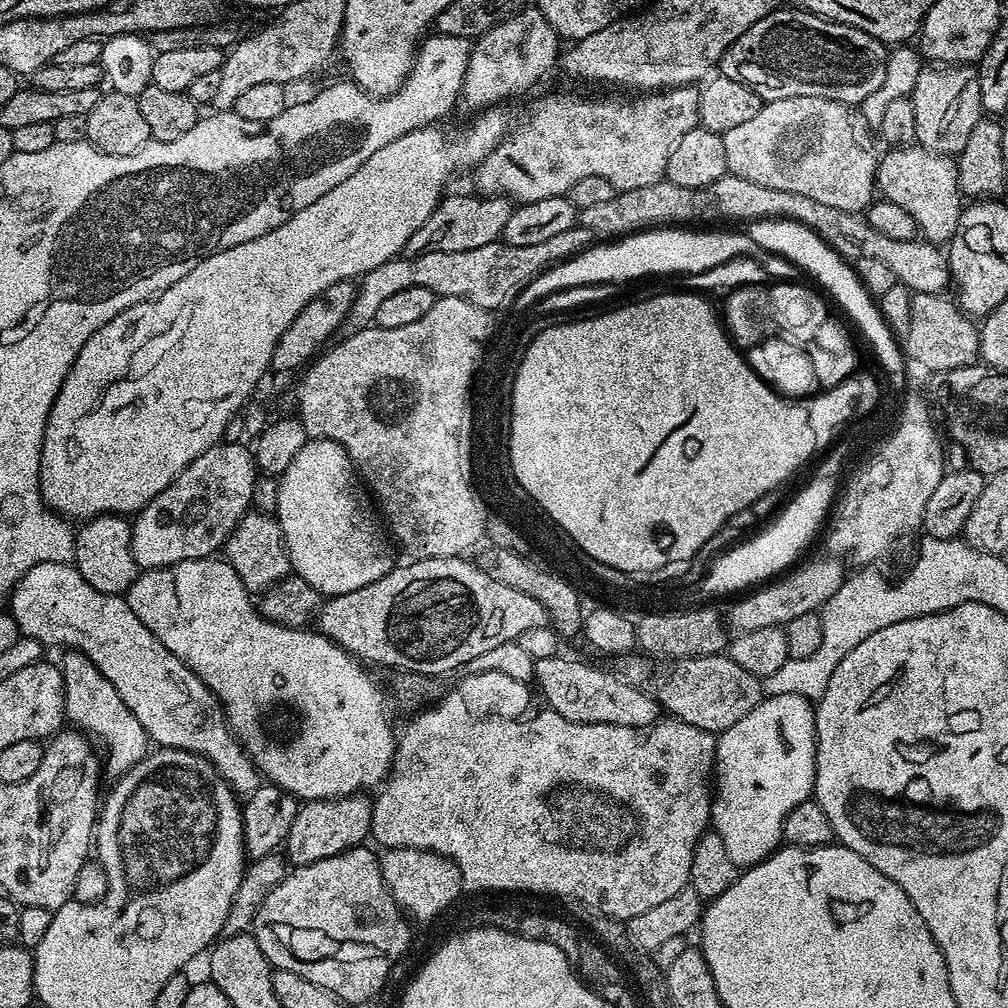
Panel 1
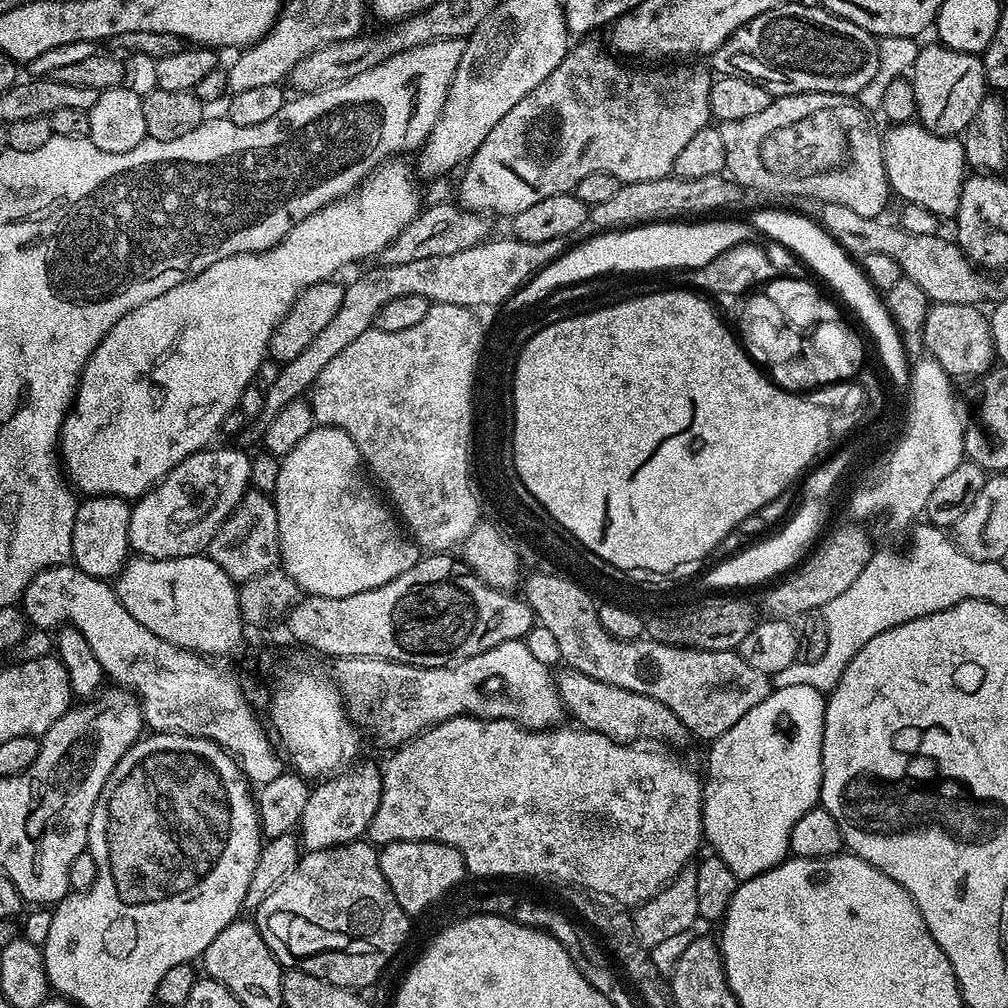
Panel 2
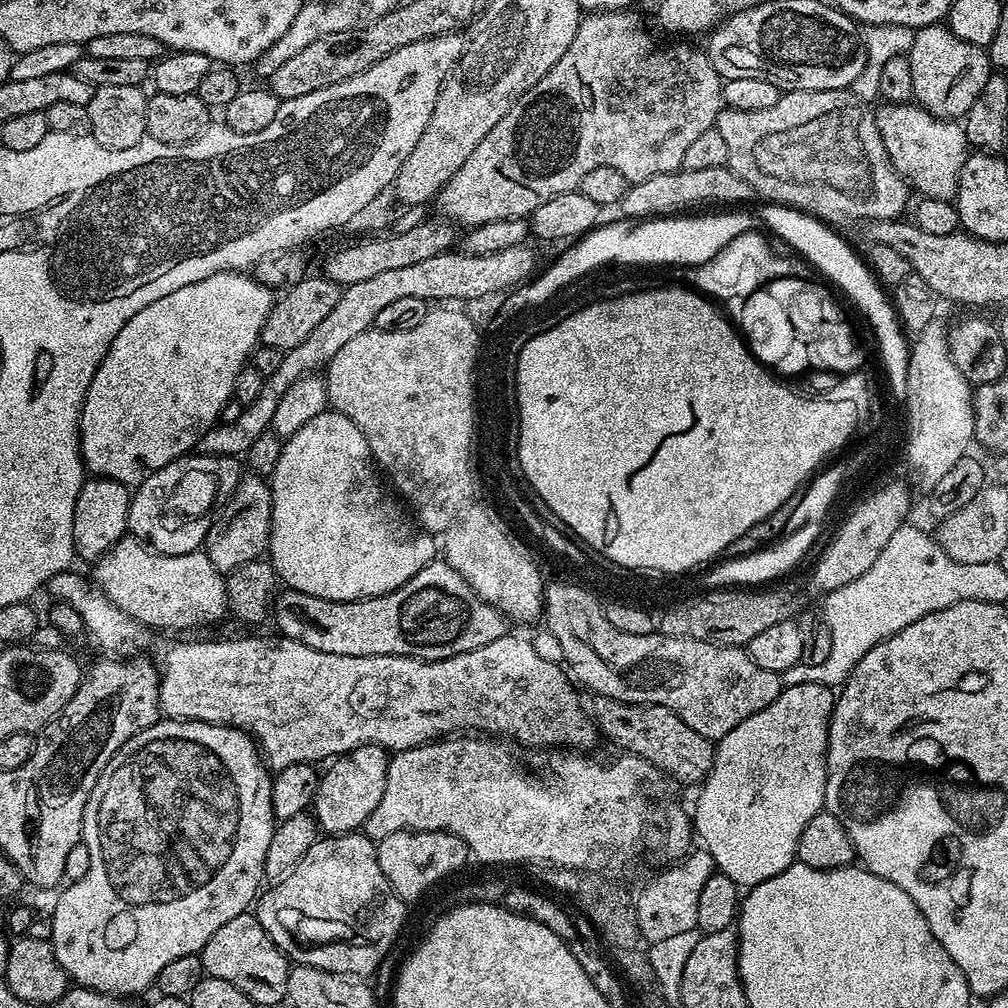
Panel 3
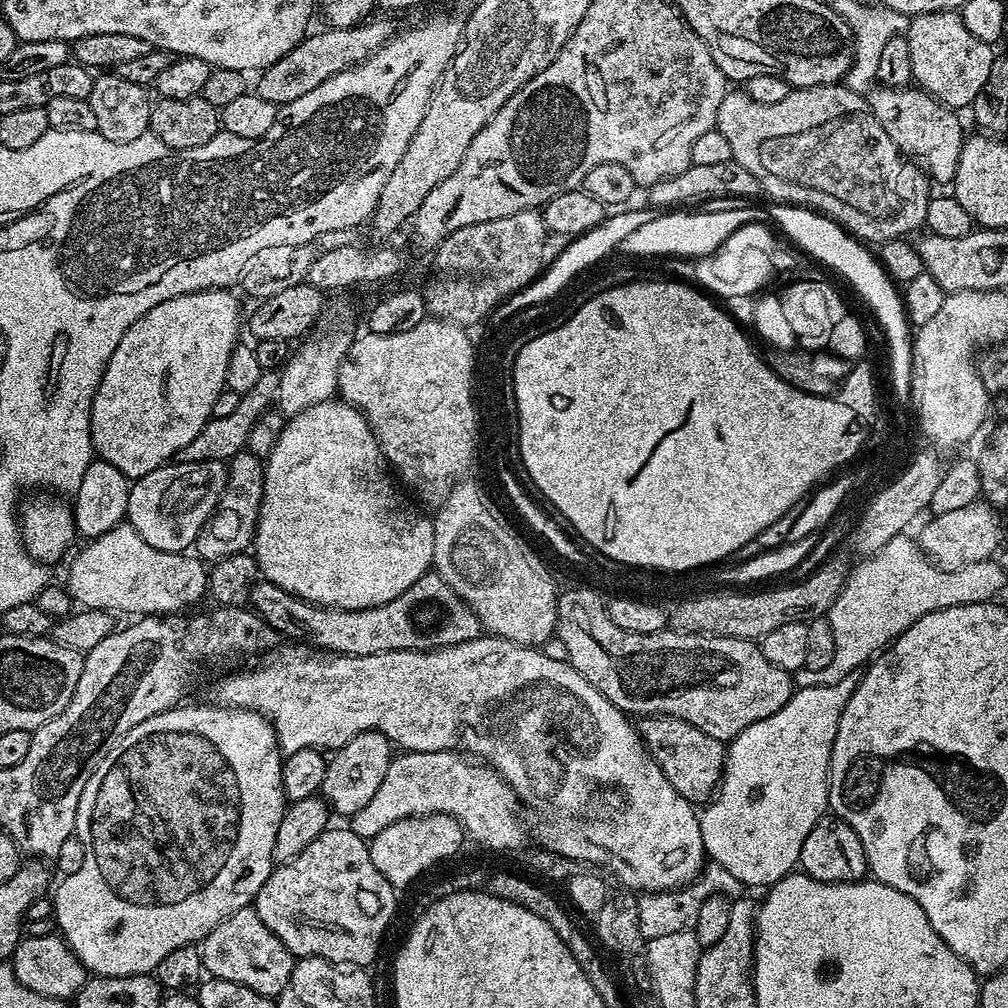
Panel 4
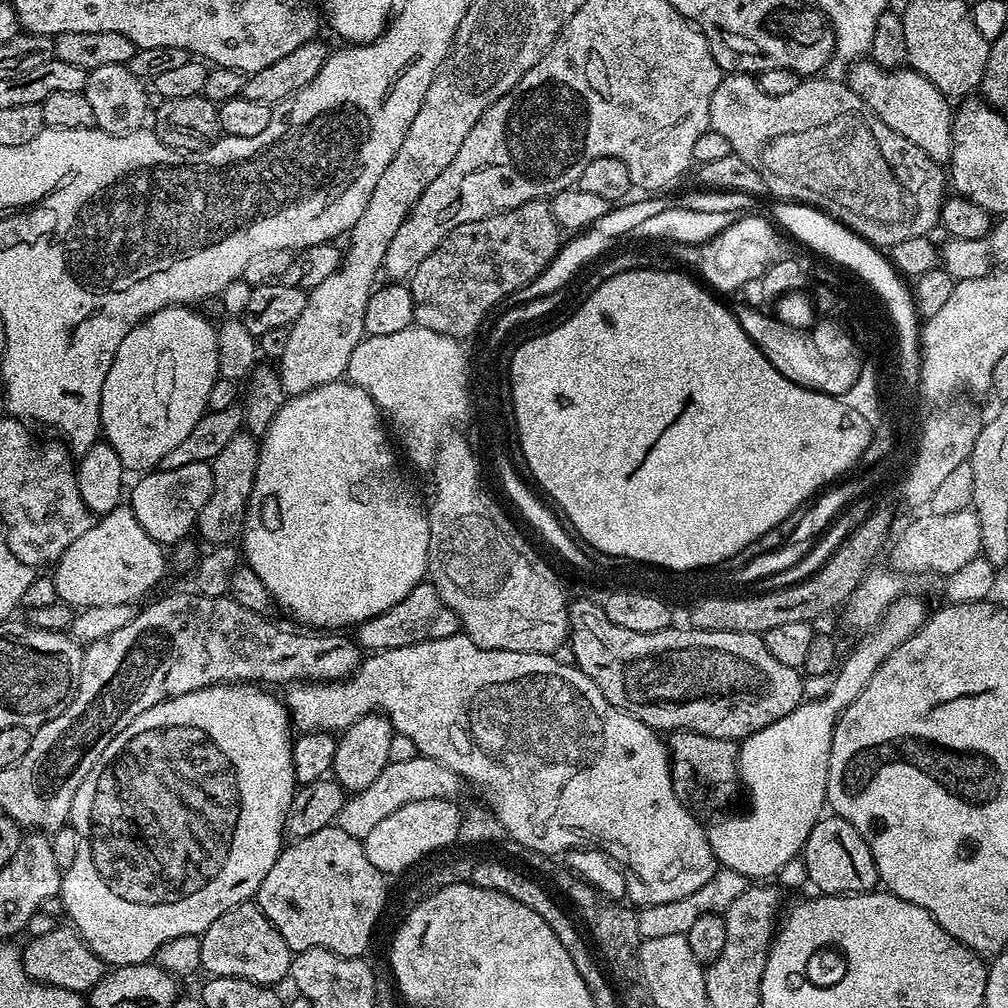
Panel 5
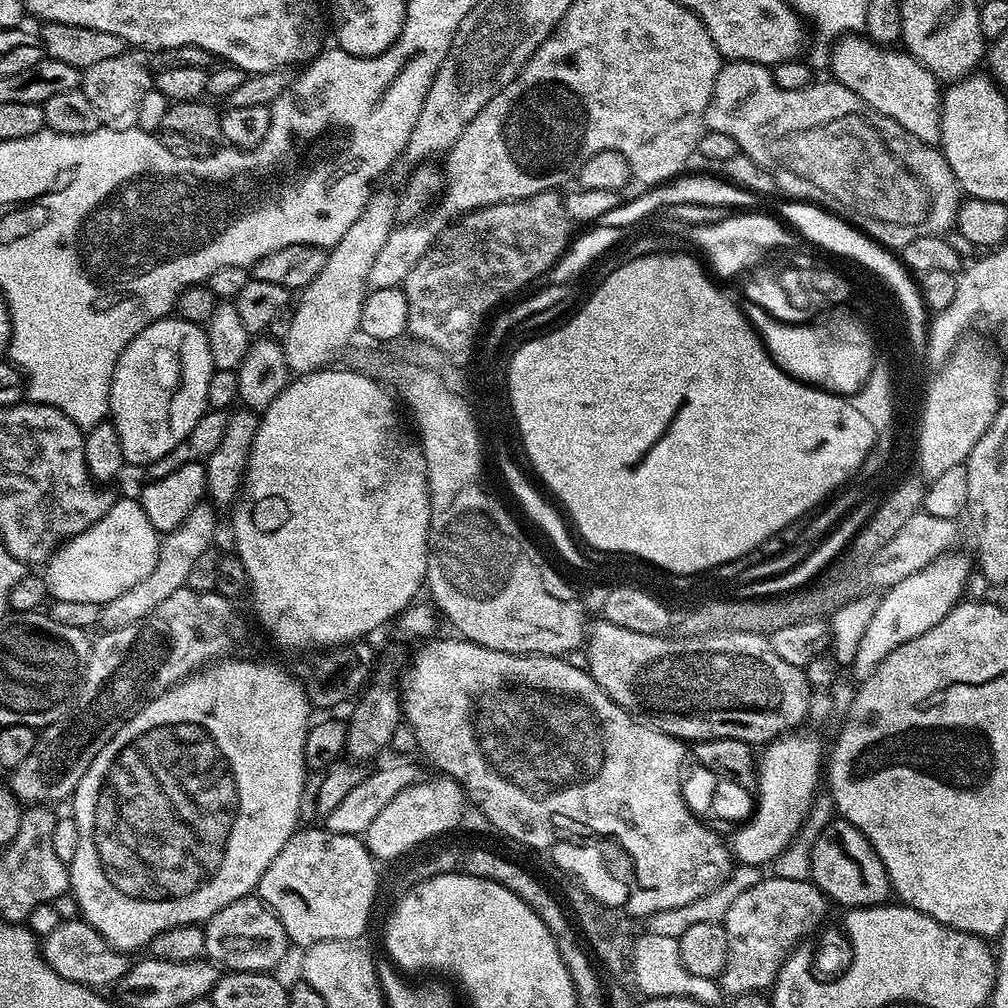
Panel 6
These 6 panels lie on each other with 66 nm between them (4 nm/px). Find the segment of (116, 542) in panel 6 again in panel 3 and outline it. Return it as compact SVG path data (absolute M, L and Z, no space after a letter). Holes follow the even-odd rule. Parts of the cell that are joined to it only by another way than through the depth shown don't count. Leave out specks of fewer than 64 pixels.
M125 538L95 561L94 568L94 583L105 598L117 604L131 620L148 630L169 628L172 632L184 632L187 628L204 628L207 624L218 623L228 612L224 576L203 550L181 556L163 556L161 552L152 551L135 538Z

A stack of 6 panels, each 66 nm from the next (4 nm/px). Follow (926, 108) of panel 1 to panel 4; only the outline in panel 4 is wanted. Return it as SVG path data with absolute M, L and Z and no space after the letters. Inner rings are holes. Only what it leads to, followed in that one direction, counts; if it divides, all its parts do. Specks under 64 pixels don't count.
M959 11L918 14L908 21L906 33L912 79L935 100L953 110L967 109L978 98L994 59L993 45L982 42L966 30Z

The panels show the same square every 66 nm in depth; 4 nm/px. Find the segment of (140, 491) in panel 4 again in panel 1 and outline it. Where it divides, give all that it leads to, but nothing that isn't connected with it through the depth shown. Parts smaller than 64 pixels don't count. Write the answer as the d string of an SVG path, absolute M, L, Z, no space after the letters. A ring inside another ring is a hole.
M221 442L210 450L203 452L162 494L158 494L144 507L135 513L132 526L132 557L137 569L169 568L178 562L187 560L206 560L215 557L230 538L237 522L249 511L252 503L252 491L258 475L256 457L253 449L244 444L227 444Z

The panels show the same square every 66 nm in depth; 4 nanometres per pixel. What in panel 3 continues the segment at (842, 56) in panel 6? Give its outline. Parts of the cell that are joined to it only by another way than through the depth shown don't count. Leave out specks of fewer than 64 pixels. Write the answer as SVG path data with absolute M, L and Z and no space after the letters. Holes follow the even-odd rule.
M884 102L880 106L881 108L877 107L874 112L876 125L882 134L882 142L886 146L886 154L892 160L892 165L897 172L904 177L905 181L915 191L916 188L920 191L919 195L921 197L929 196L938 200L951 201L958 190L958 178L962 174L962 166L970 154L970 145L964 133L963 123L938 118L915 102L906 104Z

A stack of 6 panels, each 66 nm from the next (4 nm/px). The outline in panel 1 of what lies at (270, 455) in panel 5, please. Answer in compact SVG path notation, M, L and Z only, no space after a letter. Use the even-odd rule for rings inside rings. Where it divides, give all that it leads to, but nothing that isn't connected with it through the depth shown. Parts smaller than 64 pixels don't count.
M309 438L302 450L298 450L294 462L286 466L286 470L280 473L278 479L280 489L274 515L280 522L284 546L288 549L288 561L292 563L292 572L310 582L310 586L314 586L314 590L318 590L321 597L341 596L350 590L370 586L370 582L378 582L378 578L382 578L394 567L393 545L386 532L384 537L384 532L376 521L378 512L374 507L373 497L362 483L348 451L338 442Z

